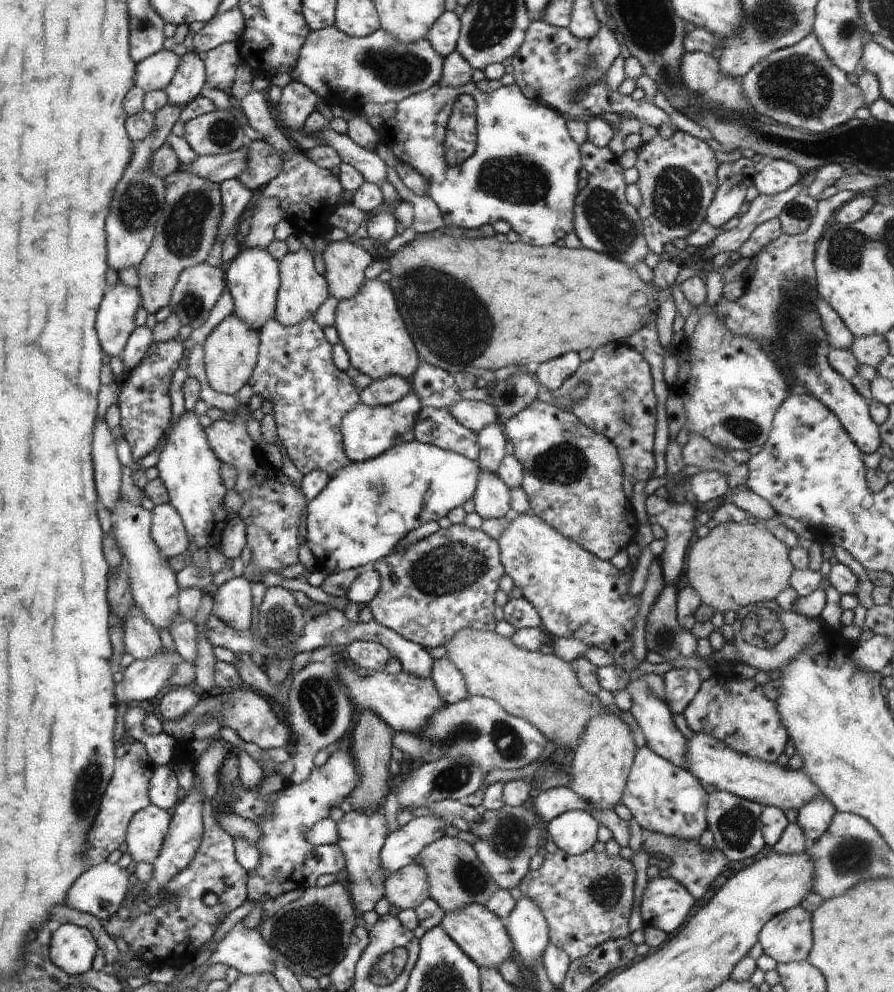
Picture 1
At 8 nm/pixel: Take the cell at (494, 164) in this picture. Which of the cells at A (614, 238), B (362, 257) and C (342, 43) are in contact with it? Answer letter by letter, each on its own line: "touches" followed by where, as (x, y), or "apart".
A: touches (574, 211)
B: apart
C: touches (418, 92)

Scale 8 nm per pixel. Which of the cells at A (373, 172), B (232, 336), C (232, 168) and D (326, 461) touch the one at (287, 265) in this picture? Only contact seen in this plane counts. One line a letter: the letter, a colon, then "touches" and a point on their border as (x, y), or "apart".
A: apart
B: apart
C: apart
D: touches (292, 324)

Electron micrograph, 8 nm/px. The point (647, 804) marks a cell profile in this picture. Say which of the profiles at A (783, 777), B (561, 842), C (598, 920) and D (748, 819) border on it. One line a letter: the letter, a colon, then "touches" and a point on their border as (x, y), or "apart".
A: touches (697, 780)
B: apart
C: apart
D: touches (705, 811)

